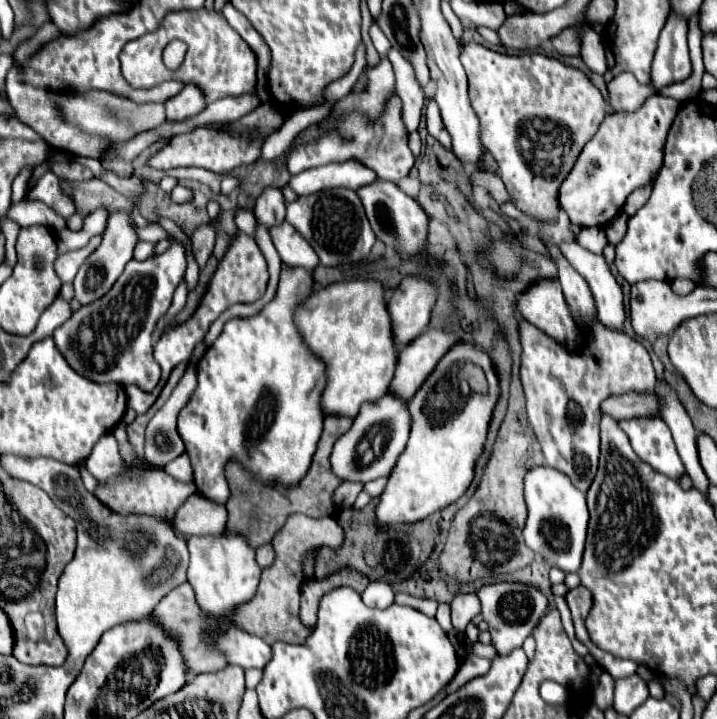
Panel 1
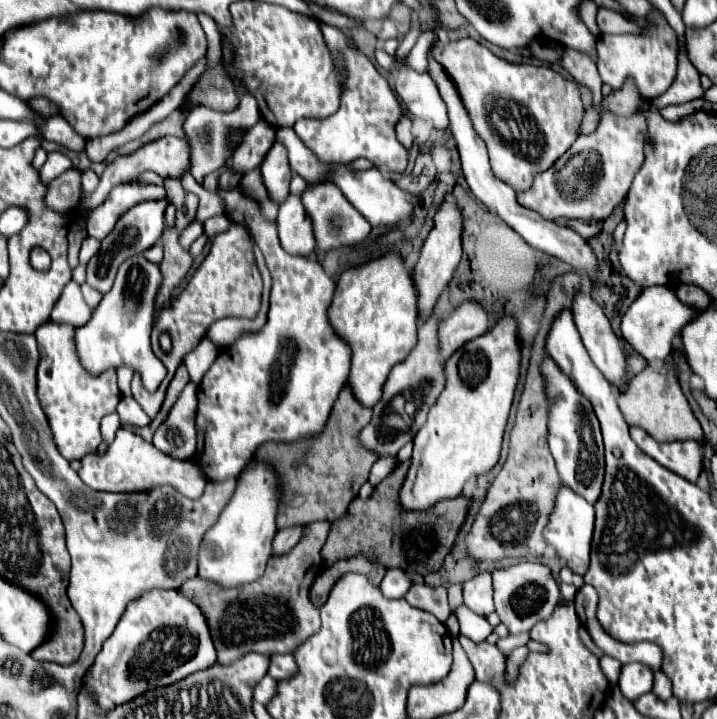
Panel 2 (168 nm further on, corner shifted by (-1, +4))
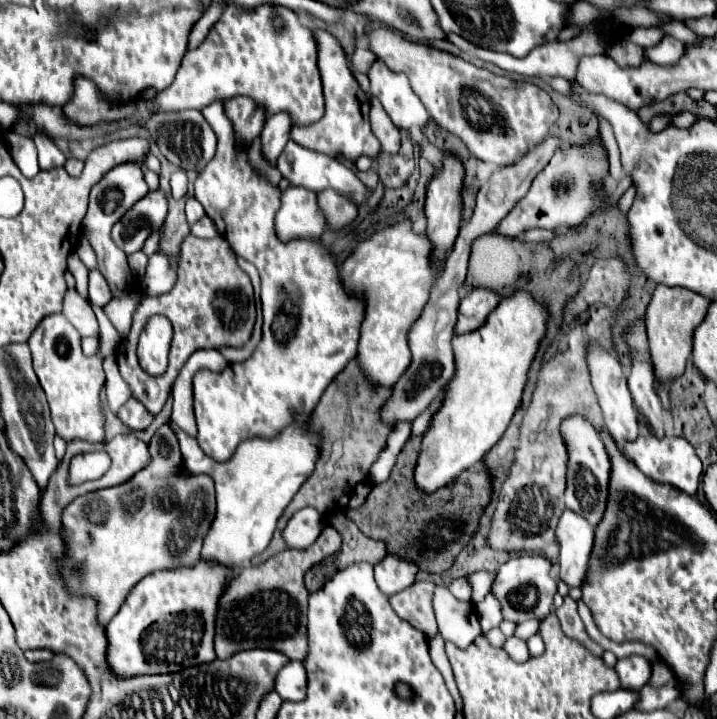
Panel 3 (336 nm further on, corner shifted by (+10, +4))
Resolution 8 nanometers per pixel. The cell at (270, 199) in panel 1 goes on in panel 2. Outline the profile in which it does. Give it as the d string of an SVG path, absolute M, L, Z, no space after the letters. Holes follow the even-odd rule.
M273 143L273 147L261 163L261 171L271 197L277 203L285 201L285 197L289 195L291 169L287 165L287 149L283 149L283 143Z

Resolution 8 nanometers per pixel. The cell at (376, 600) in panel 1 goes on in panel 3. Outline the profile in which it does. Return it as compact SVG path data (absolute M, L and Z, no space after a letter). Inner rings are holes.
M386 555L380 561L380 565L374 567L376 585L386 597L400 593L408 585L412 585L416 573L418 573L418 565L412 565L410 561L400 561L398 557L390 557L390 555Z

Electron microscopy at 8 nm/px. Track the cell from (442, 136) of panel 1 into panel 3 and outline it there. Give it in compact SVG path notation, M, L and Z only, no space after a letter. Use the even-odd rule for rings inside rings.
M374 61L368 71L370 91L380 99L382 107L398 129L424 127L432 121L420 97L412 91L404 73L390 71L384 61Z

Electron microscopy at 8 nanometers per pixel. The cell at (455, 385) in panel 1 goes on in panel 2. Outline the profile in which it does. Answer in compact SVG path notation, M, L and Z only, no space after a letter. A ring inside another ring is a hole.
M503 315L485 335L465 343L445 363L445 373L447 373L447 385L439 395L437 403L431 407L425 427L421 427L421 431L415 435L413 461L411 461L405 485L399 493L401 505L407 511L429 509L435 501L459 497L465 483L471 477L491 471L493 465L499 461L505 425L509 419L511 403L521 375L521 347L519 347L517 319L513 315Z

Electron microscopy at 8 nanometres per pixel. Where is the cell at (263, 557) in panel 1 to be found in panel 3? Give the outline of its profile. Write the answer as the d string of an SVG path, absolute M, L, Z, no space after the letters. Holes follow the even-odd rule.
M306 507L290 517L288 525L282 531L282 537L290 549L306 549L316 541L322 529L324 529L322 515L316 509Z

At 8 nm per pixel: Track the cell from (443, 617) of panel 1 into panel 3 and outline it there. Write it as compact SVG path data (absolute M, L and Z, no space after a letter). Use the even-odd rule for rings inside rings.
M464 577L452 581L452 583L448 585L448 589L450 589L450 593L452 593L458 601L470 601L470 587L468 587L468 583L466 583Z

